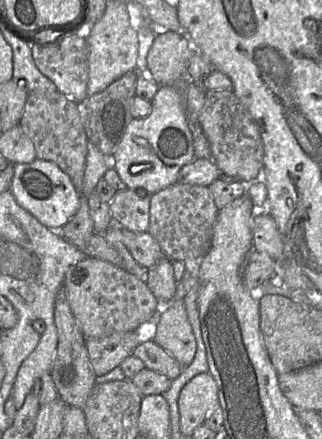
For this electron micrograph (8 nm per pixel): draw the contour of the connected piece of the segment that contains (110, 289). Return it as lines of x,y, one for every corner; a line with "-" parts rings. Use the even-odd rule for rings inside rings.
87,257
68,268
64,279
65,298
85,338
104,338
118,332
136,330
141,324
155,320
162,304
145,281
108,261

